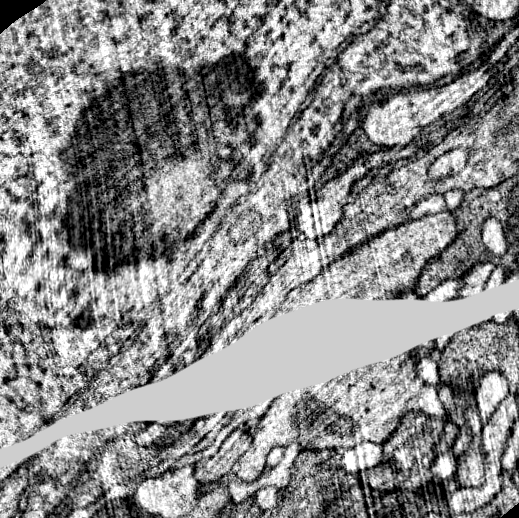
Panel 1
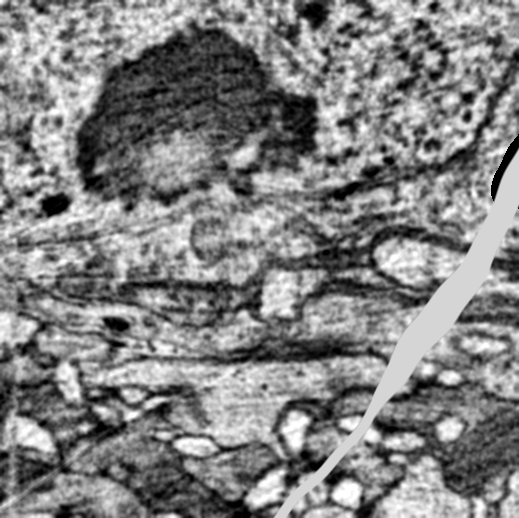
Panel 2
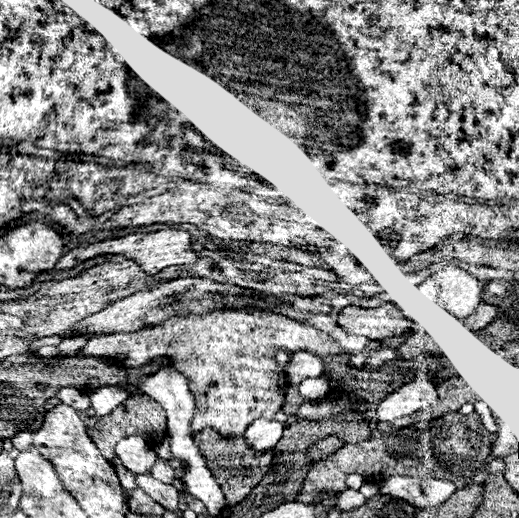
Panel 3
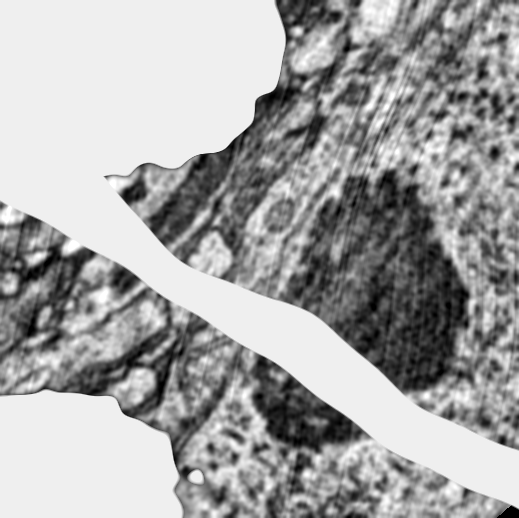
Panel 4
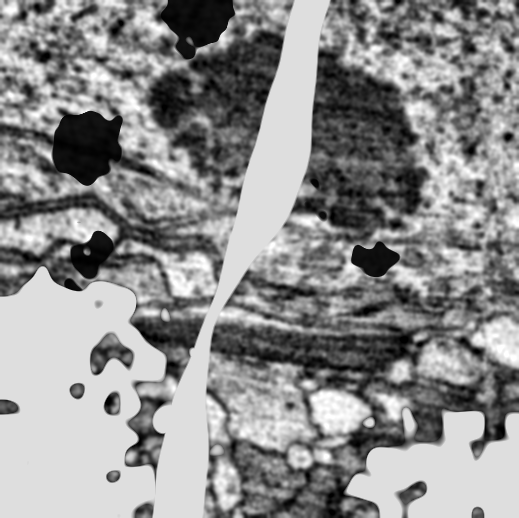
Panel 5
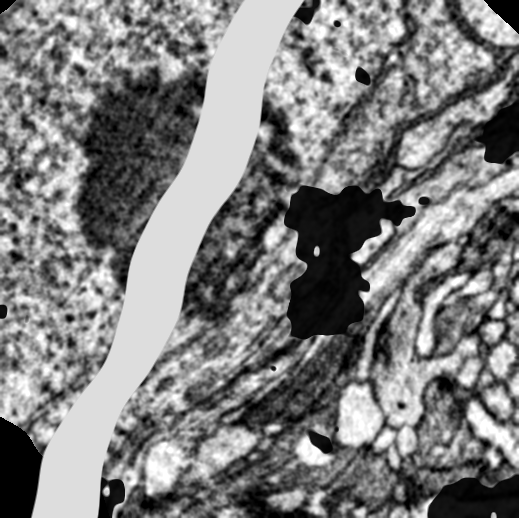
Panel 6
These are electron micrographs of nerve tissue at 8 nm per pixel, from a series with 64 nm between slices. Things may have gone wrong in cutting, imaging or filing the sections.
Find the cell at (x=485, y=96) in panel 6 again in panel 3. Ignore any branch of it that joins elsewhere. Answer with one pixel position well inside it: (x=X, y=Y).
(x=12, y=263)

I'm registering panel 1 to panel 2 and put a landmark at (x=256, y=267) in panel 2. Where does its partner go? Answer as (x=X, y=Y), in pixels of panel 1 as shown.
(x=282, y=213)

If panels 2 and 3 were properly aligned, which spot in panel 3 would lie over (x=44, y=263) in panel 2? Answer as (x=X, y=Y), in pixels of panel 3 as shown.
(x=412, y=219)

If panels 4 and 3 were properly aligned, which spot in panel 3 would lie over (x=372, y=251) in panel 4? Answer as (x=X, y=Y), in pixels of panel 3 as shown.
(x=301, y=100)

